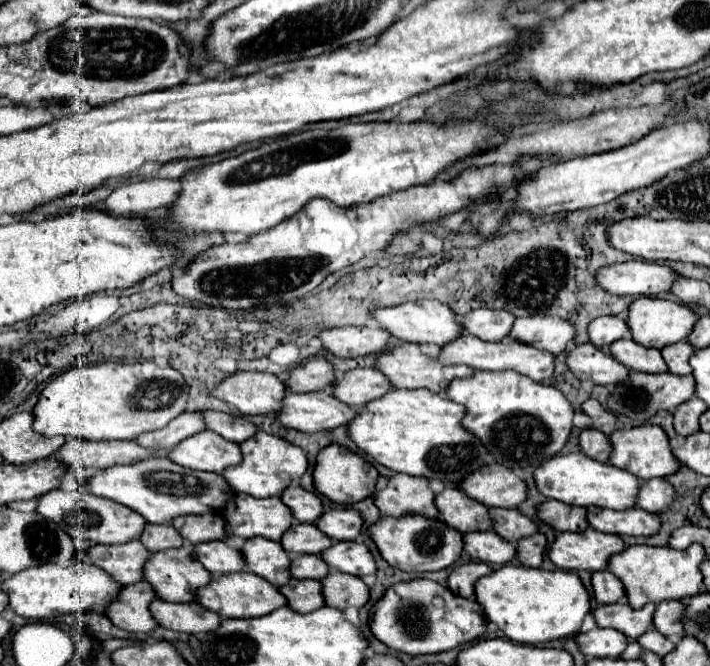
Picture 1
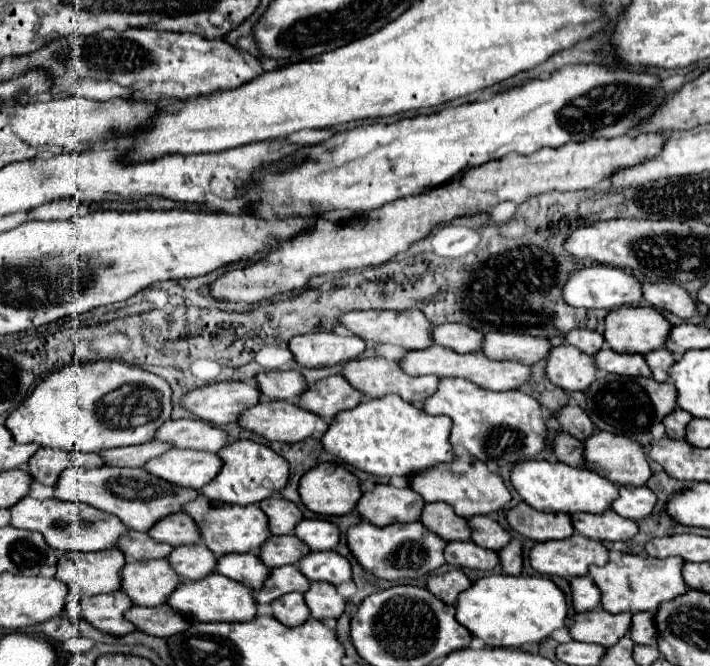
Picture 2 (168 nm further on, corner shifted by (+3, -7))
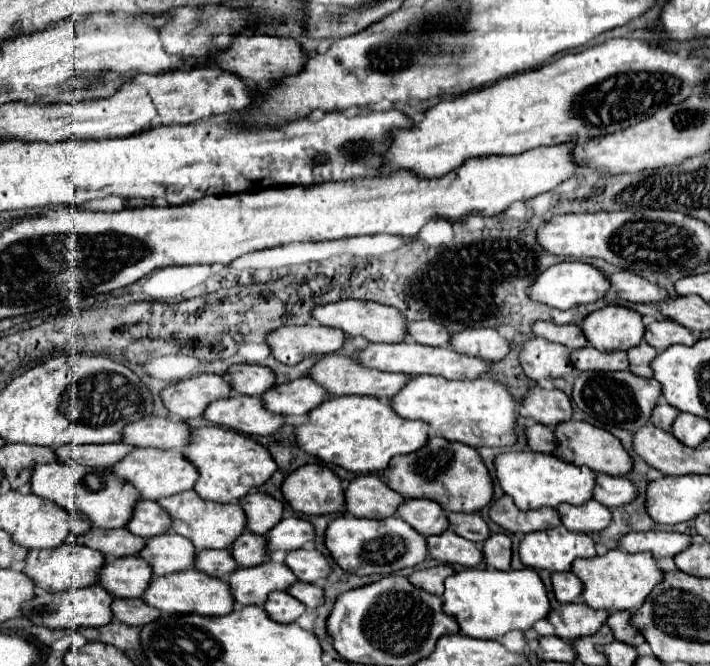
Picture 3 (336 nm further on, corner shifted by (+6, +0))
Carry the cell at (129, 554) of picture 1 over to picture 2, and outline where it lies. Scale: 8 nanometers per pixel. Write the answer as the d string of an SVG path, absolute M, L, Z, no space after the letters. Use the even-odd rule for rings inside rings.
M119 548L103 550L103 552L67 552L61 554L57 564L55 578L63 580L69 586L69 600L79 600L83 596L107 594L121 588L121 568L125 566L125 556Z

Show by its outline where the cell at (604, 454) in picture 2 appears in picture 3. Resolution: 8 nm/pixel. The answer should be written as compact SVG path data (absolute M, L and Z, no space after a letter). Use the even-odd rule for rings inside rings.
M564 421L556 425L554 429L558 447L554 449L552 455L556 455L562 461L568 461L578 467L588 467L594 473L606 473L606 475L626 475L632 469L632 459L624 451L622 443L608 431L598 429L586 421Z

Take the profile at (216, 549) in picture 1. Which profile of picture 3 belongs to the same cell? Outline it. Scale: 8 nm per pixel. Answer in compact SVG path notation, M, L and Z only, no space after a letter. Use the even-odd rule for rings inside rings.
M162 533L152 539L146 539L144 549L138 557L142 557L154 575L168 575L176 571L190 569L194 565L196 549L176 533Z

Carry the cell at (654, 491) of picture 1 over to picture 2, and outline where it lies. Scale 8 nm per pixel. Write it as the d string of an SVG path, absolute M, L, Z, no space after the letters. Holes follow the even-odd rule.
M619 486L619 498L613 502L613 510L631 520L643 520L657 504L657 496L647 486Z

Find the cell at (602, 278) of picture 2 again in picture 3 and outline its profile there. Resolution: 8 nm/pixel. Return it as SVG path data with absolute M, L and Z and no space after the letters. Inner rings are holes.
M562 261L548 267L544 273L540 273L540 277L536 277L536 281L528 287L528 297L532 297L532 301L540 301L544 305L564 311L576 305L586 305L586 303L594 303L602 299L608 287L610 285L606 281L606 275L598 271L596 267L582 261Z

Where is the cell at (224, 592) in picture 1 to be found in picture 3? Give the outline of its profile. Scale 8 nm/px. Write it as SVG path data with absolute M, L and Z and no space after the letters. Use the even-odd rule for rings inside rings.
M188 569L162 577L152 577L148 589L142 595L144 603L156 607L160 613L196 613L196 615L226 615L232 611L234 599L226 581L210 577L202 571Z

